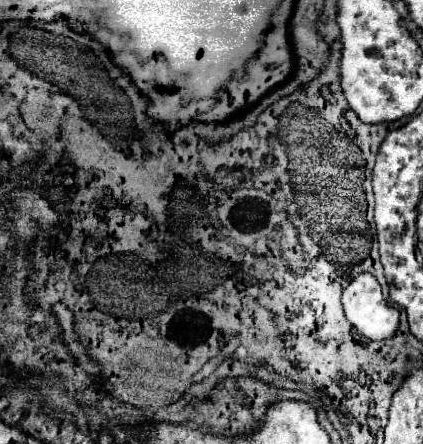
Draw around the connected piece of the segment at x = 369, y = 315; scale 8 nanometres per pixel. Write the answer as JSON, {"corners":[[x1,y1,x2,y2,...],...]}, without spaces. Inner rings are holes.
{"corners":[[360,273,342,293,348,321,368,339,384,341,398,331,398,309,384,301,378,281,370,273]]}

